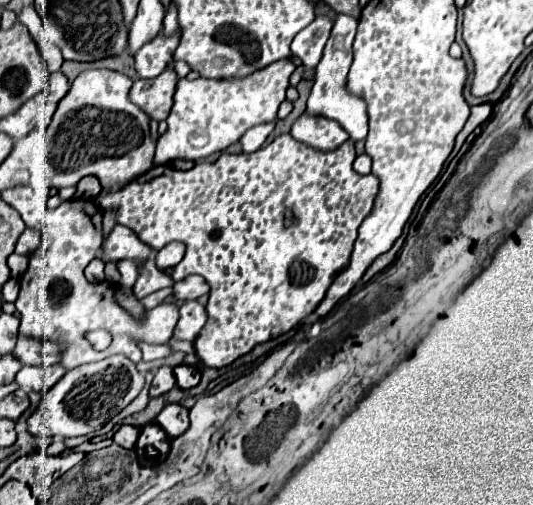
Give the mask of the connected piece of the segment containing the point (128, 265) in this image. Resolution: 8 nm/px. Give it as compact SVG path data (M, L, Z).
M120 261L120 263L118 263L118 271L120 271L120 275L122 275L120 283L122 283L124 287L132 287L134 281L136 281L136 277L138 277L138 265L136 265L134 261Z

